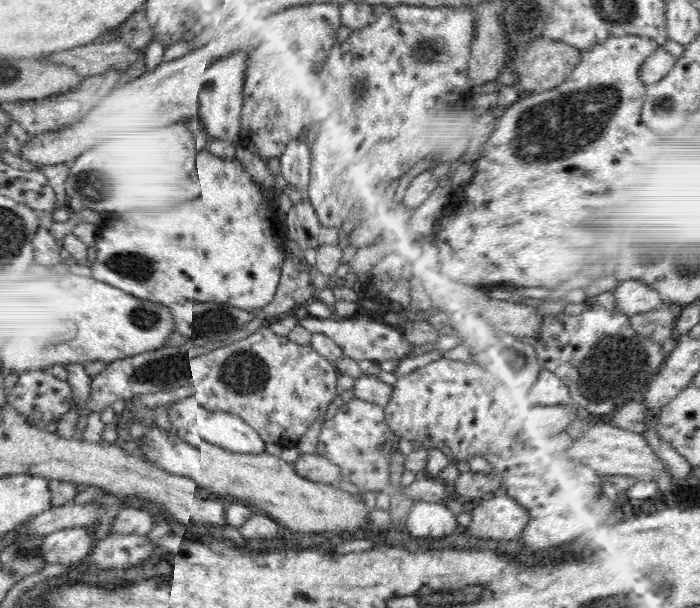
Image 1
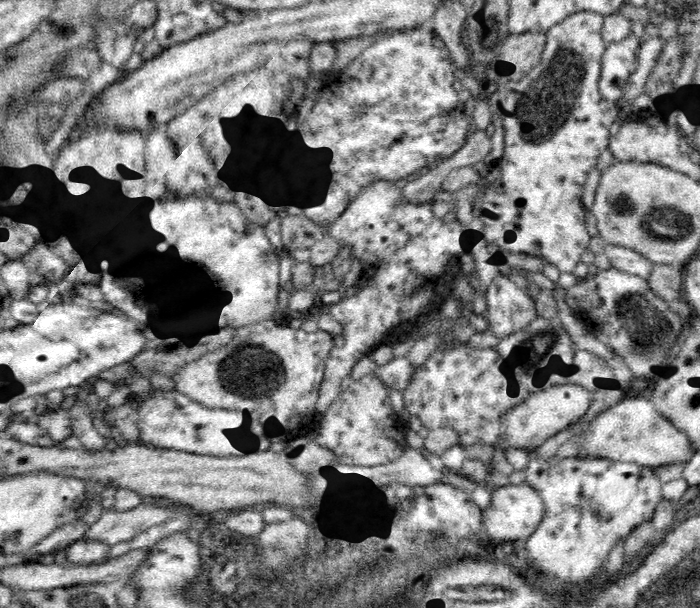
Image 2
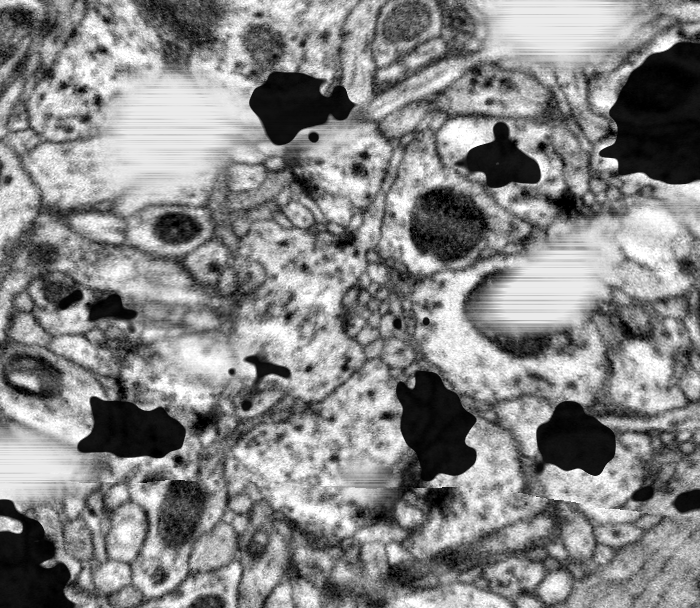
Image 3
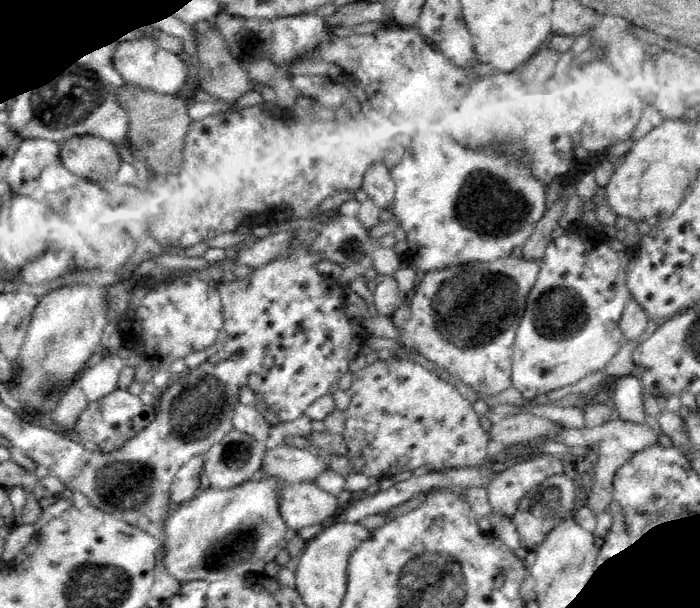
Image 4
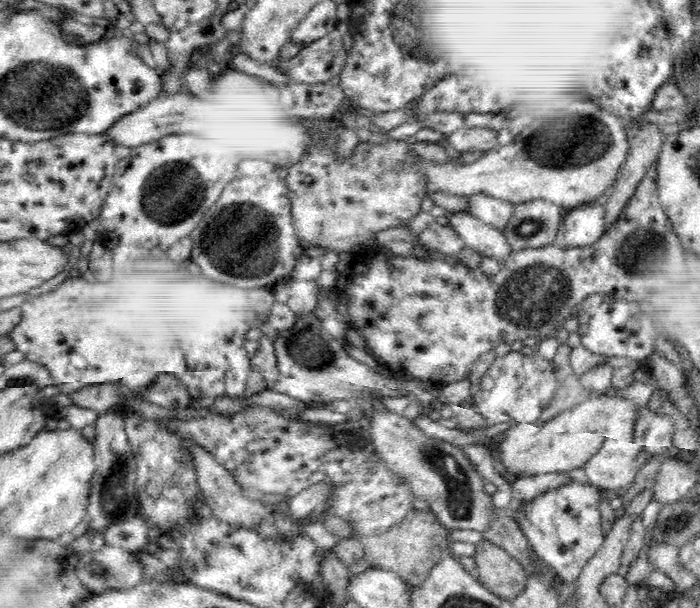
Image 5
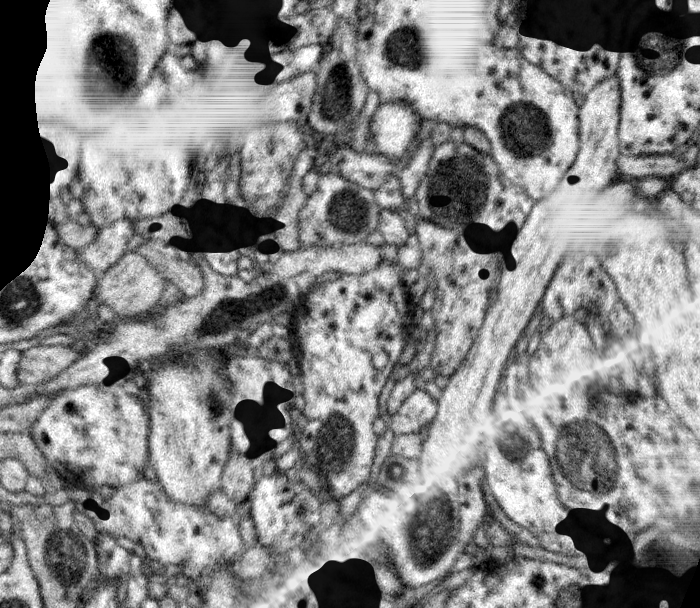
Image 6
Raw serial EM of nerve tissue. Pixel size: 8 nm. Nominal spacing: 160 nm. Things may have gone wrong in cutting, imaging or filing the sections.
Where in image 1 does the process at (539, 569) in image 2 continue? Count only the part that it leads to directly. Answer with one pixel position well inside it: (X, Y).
(451, 404)

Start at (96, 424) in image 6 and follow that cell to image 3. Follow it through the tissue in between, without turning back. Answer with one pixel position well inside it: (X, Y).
(128, 526)

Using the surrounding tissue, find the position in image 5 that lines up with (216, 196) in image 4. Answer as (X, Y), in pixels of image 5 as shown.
(396, 463)

